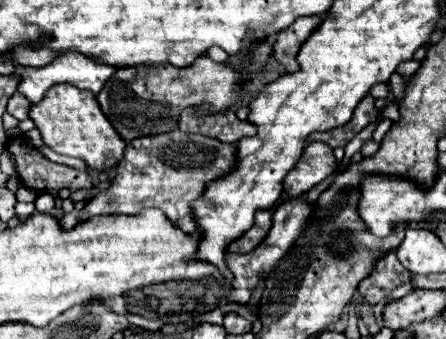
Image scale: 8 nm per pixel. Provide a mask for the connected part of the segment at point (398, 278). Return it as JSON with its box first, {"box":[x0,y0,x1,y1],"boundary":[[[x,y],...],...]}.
{"box":[358,250,408,306],"boundary":[[[390,250],[376,260],[370,274],[358,284],[358,294],[364,296],[368,306],[374,306],[380,300],[386,300],[388,294],[404,282],[408,282],[408,272],[396,258],[396,252]]]}

